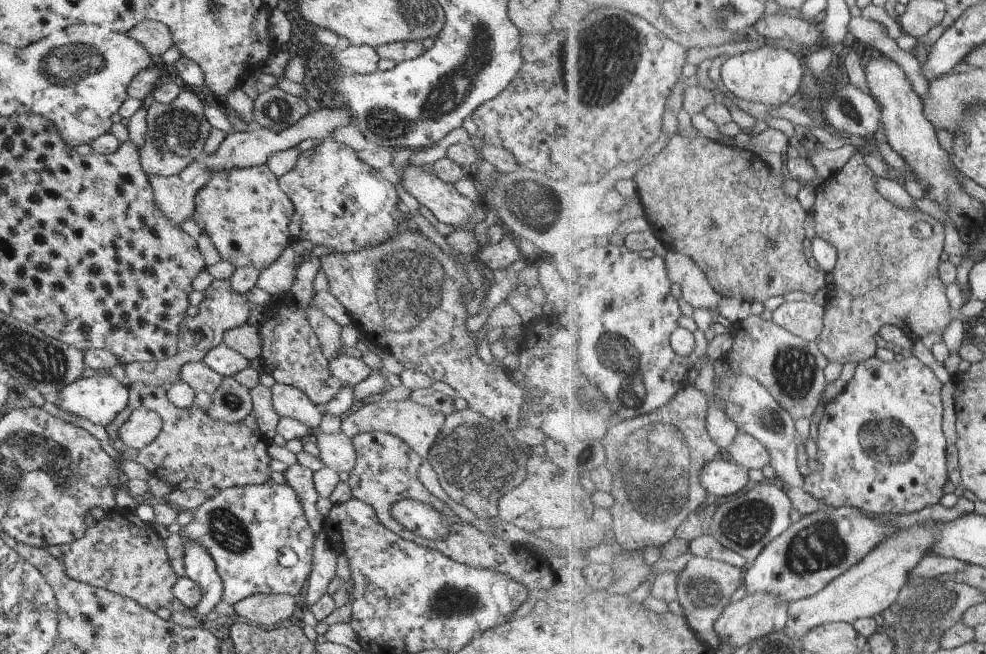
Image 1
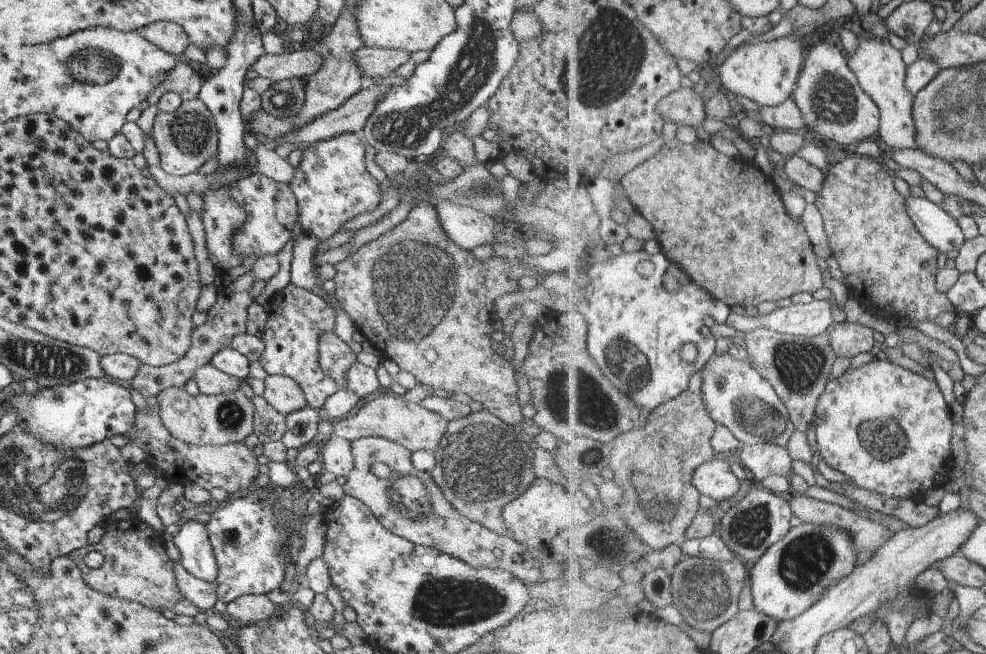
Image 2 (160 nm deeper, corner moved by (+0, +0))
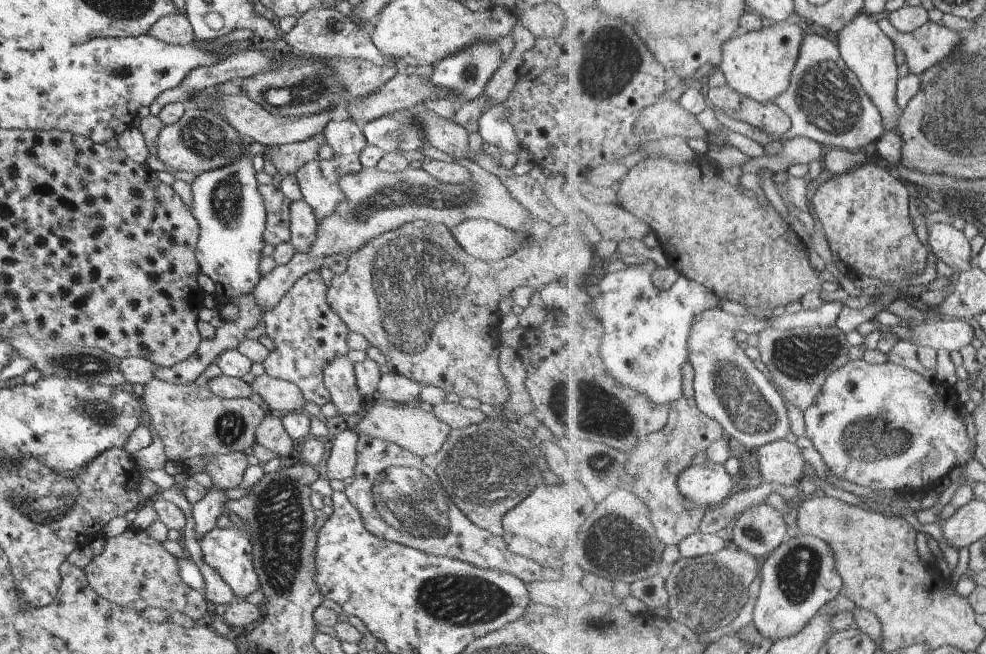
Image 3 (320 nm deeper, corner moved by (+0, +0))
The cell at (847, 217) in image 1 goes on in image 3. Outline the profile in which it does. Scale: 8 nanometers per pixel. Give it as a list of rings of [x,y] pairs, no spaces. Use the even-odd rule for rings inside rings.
[[[863,163],[858,169],[855,169],[846,175],[841,175],[840,177],[833,176],[826,183],[819,186],[812,197],[812,205],[814,208],[814,214],[817,215],[817,218],[820,220],[826,238],[830,242],[832,252],[837,254],[839,258],[847,264],[850,270],[850,275],[864,274],[867,276],[873,276],[885,284],[886,290],[895,290],[902,298],[912,296],[912,294],[909,295],[906,293],[906,287],[909,286],[908,282],[913,274],[925,270],[927,260],[929,260],[929,250],[927,250],[925,244],[921,244],[921,240],[919,240],[917,234],[915,234],[915,228],[913,228],[913,223],[911,222],[911,212],[909,212],[909,210],[911,210],[911,204],[909,204],[909,188],[905,186],[905,181],[902,178],[899,176],[893,176],[891,172],[887,172],[885,168],[881,168],[881,166],[877,164]]]

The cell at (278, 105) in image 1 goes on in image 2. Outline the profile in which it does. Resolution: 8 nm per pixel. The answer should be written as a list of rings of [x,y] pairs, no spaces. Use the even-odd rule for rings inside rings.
[[[296,77],[276,81],[260,96],[261,109],[266,114],[279,119],[295,115],[304,104],[304,80]]]

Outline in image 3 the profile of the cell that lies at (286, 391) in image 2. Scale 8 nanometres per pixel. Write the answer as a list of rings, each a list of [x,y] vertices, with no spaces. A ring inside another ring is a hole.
[[[262,373],[250,383],[253,393],[262,398],[264,408],[269,412],[282,415],[291,411],[301,411],[305,402],[301,391],[289,381],[270,377]]]

